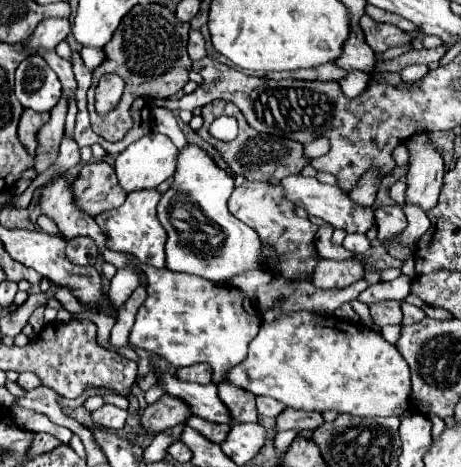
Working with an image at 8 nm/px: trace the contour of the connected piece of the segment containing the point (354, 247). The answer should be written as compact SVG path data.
M347 234L343 246L353 254L363 254L369 250L369 240L365 234Z

